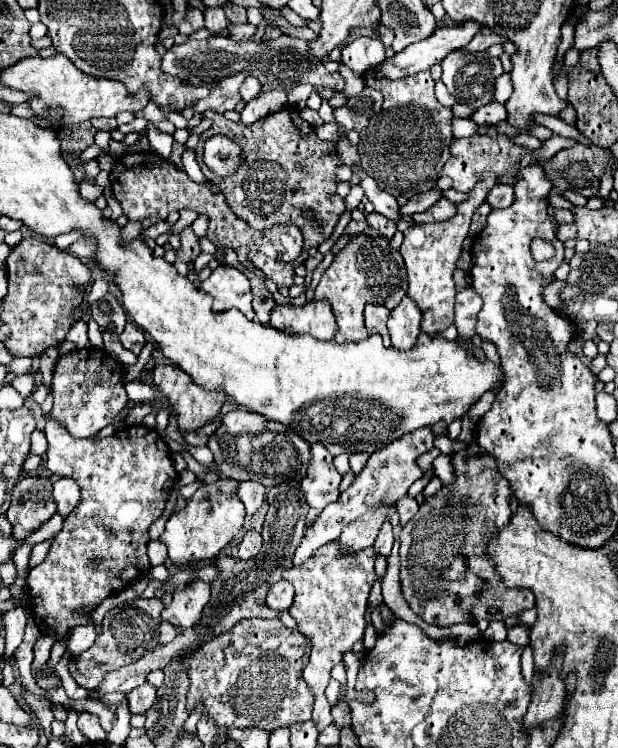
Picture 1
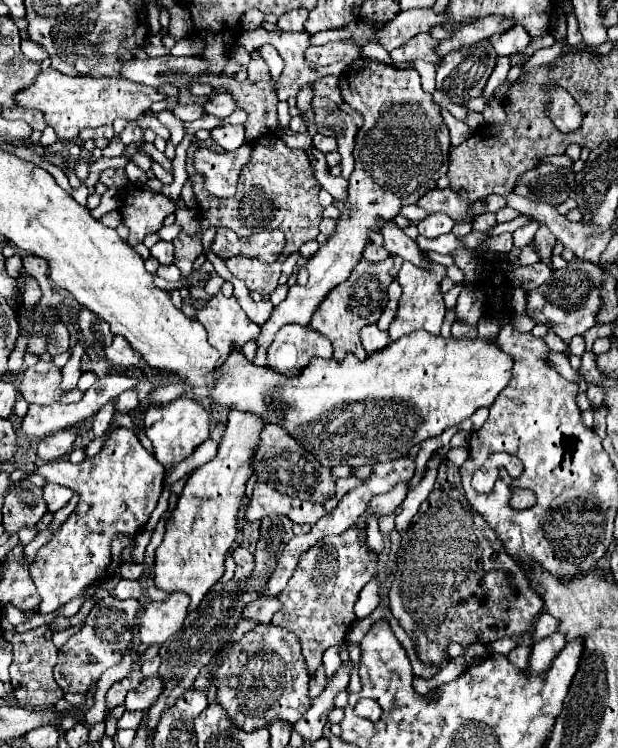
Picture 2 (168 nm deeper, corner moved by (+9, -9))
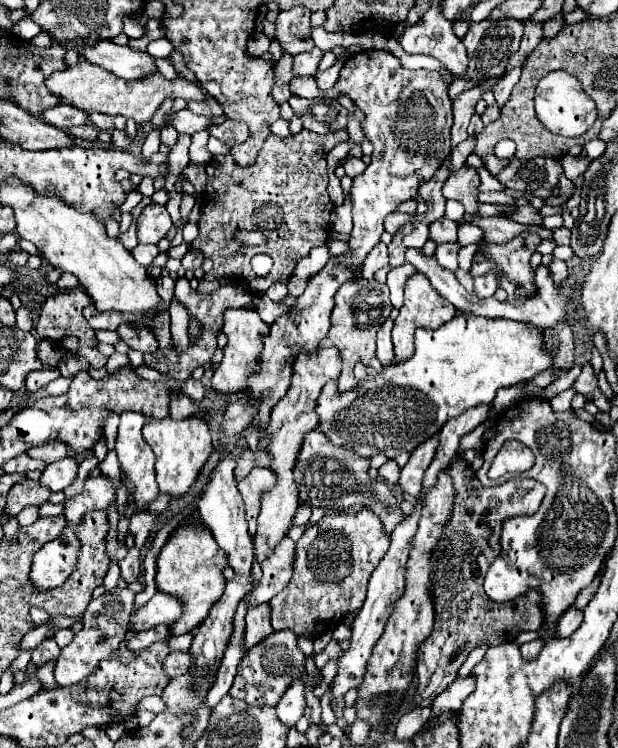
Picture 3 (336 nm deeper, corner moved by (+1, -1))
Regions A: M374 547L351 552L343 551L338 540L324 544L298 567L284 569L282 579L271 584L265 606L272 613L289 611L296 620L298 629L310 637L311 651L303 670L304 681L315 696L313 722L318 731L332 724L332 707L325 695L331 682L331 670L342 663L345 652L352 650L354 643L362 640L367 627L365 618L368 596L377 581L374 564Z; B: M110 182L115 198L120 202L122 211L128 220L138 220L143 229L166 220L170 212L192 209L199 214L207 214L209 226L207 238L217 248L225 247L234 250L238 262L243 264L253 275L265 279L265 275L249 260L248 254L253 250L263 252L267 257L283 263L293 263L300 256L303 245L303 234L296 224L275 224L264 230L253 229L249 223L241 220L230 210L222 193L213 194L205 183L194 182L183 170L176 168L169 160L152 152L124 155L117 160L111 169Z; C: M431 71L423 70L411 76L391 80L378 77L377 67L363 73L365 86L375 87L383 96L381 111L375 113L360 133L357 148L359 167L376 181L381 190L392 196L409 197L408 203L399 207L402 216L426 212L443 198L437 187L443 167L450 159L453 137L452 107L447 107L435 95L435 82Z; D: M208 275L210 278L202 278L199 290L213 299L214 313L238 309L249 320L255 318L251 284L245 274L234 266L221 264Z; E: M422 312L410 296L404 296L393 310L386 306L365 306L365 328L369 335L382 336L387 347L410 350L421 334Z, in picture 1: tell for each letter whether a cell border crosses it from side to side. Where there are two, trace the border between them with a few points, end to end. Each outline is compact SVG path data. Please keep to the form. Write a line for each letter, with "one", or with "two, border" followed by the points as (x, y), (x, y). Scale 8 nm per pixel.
A: two, border (282, 579), (286, 579), (294, 588), (289, 610)
B: one
C: two, border (436, 187), (434, 186), (429, 190), (421, 191), (409, 197)
D: one
E: two, border (391, 310), (386, 320), (391, 344)

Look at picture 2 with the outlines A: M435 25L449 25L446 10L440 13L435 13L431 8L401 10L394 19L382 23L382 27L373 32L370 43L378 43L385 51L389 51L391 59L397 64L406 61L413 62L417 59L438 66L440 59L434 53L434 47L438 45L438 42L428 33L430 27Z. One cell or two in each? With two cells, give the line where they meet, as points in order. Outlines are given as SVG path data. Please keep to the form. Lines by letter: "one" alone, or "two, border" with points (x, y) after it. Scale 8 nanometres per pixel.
A: two, border (427, 32), (417, 32), (389, 52)

